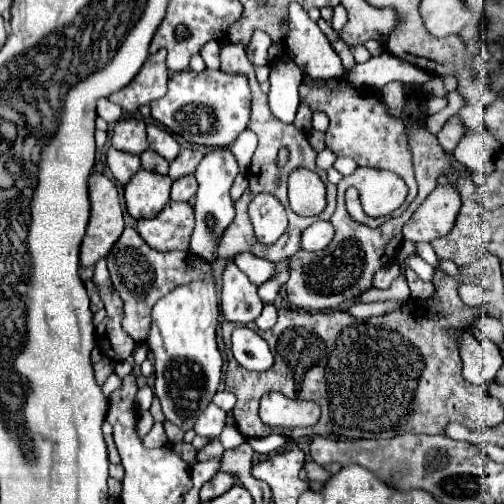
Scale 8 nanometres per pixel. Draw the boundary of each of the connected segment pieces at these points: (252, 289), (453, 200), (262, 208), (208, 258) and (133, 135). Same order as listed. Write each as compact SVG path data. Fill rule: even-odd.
M230 261L222 275L222 315L228 321L246 325L260 315L262 307L258 287Z
M438 185L422 207L404 225L404 239L408 241L434 241L452 231L460 211L460 195L454 187Z
M270 193L256 195L248 207L248 215L260 243L276 243L284 235L284 229L288 229L284 205Z
M216 149L210 151L202 163L196 169L196 179L198 179L198 193L196 193L196 227L192 231L190 239L190 253L200 259L200 263L214 265L216 263L216 243L220 243L220 235L228 229L228 225L234 219L234 203L230 199L230 187L234 183L234 177L238 175L238 163L232 155L230 149Z
M128 117L118 121L112 131L112 147L118 151L136 153L136 155L146 151L148 149L146 123L138 117Z

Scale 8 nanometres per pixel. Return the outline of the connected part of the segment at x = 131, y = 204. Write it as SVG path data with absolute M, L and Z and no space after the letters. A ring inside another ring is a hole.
M140 169L130 179L124 191L128 213L136 221L146 217L156 217L170 199L170 185L172 185L170 177Z

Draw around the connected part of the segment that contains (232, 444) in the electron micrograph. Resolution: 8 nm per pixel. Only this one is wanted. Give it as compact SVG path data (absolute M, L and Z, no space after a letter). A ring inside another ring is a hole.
M226 427L224 433L220 435L224 449L236 449L240 443L244 443L244 435L240 435L240 431L236 431L236 427Z

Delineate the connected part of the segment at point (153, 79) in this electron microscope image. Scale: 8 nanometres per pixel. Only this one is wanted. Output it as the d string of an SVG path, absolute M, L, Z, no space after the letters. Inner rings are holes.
M158 49L154 55L146 59L138 75L132 79L132 83L112 93L108 99L118 103L124 113L134 115L142 105L160 99L166 93L166 83L168 83L166 51Z

